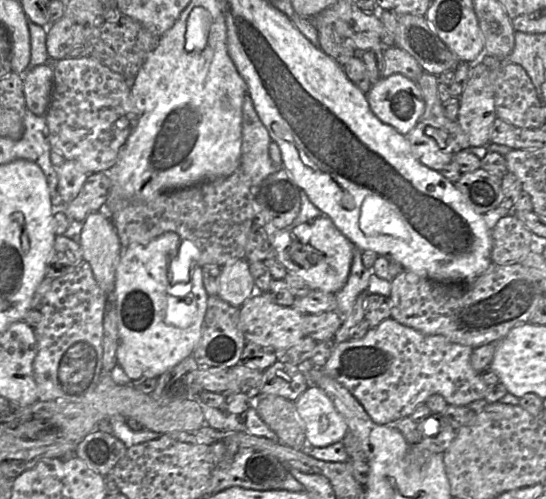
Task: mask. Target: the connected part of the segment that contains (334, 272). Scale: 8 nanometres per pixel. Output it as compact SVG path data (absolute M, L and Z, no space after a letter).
M326 215L278 231L271 245L287 271L303 279L311 290L336 294L345 285L353 260L354 245Z

